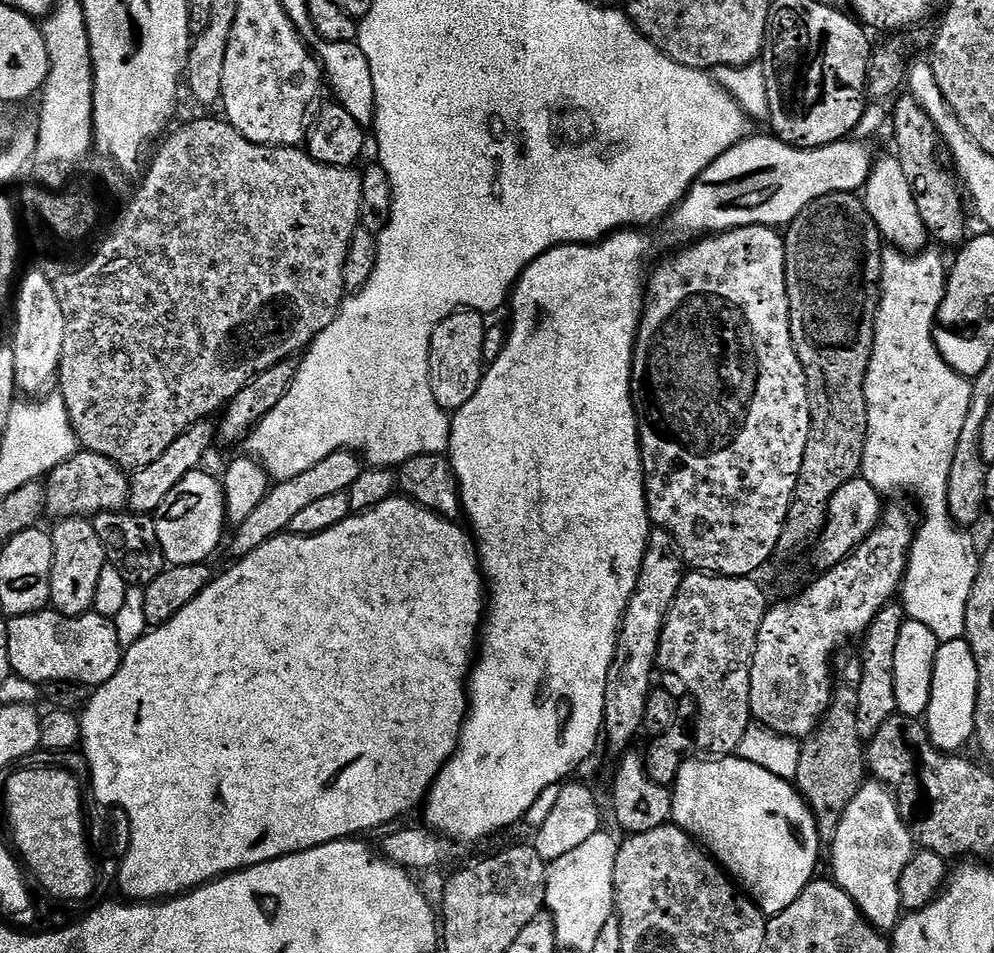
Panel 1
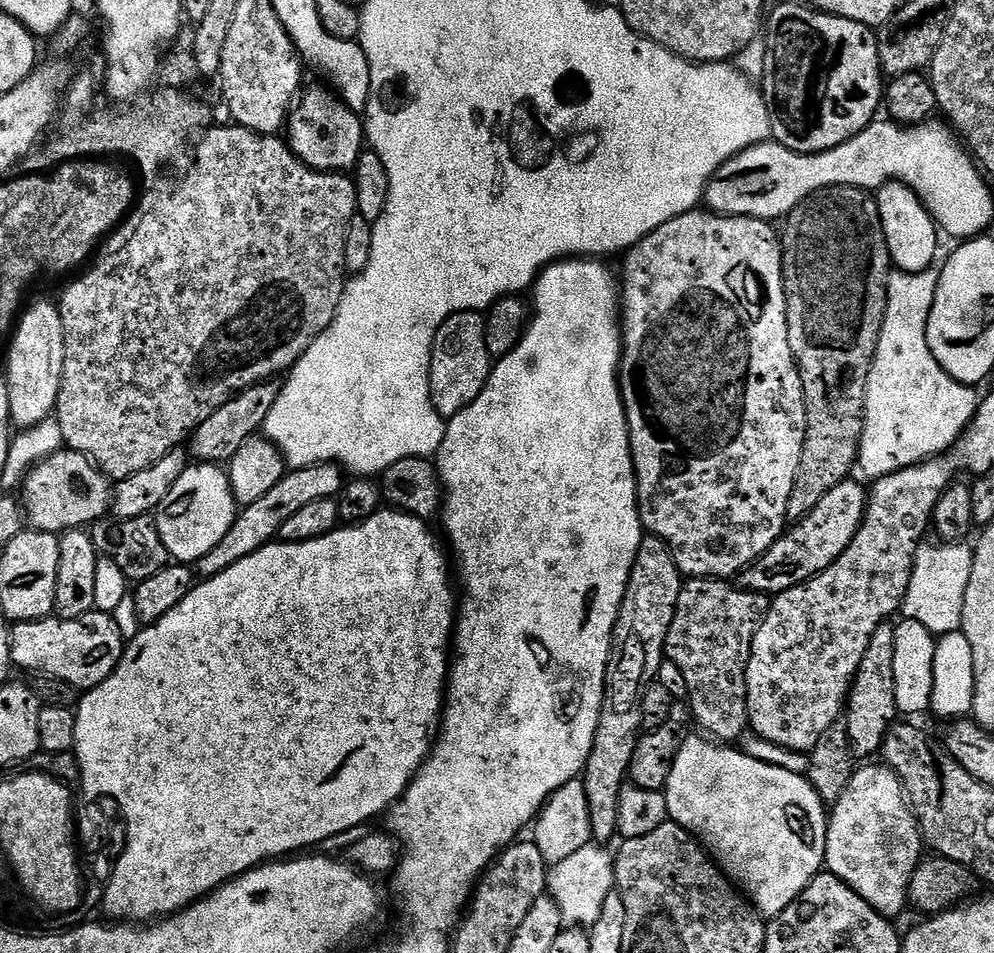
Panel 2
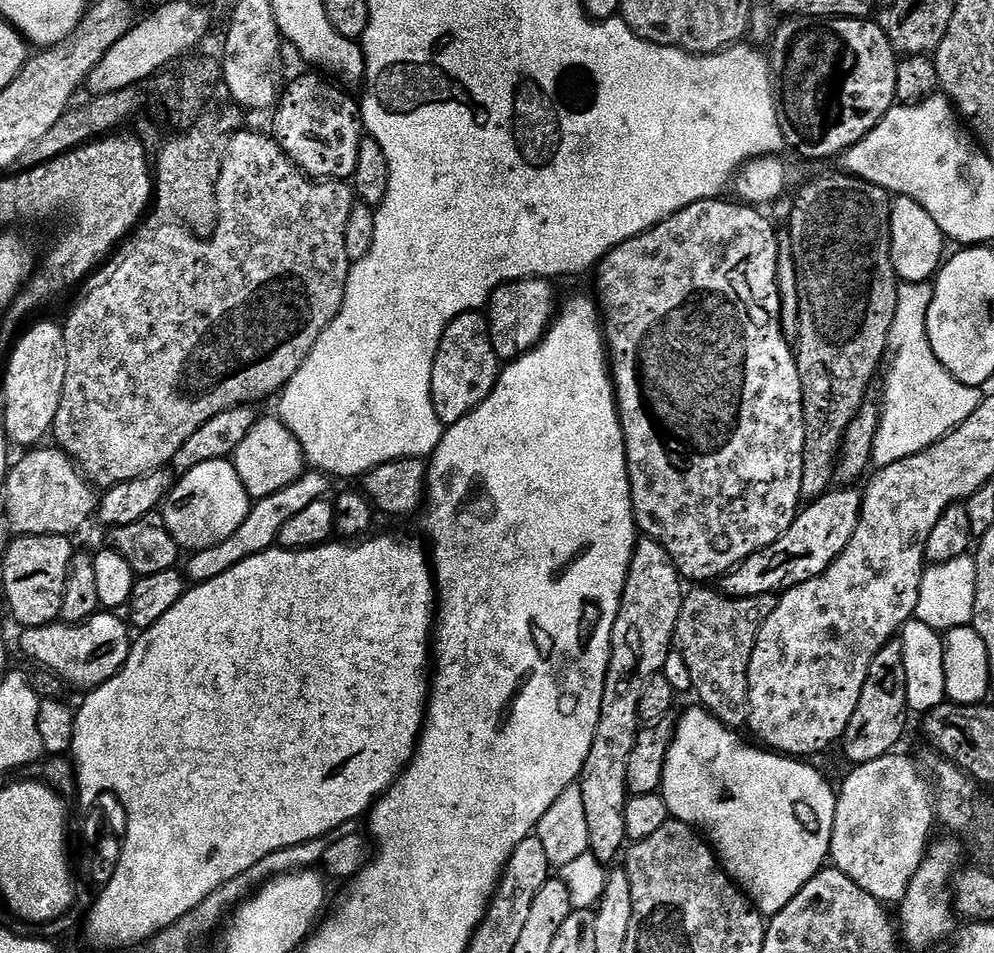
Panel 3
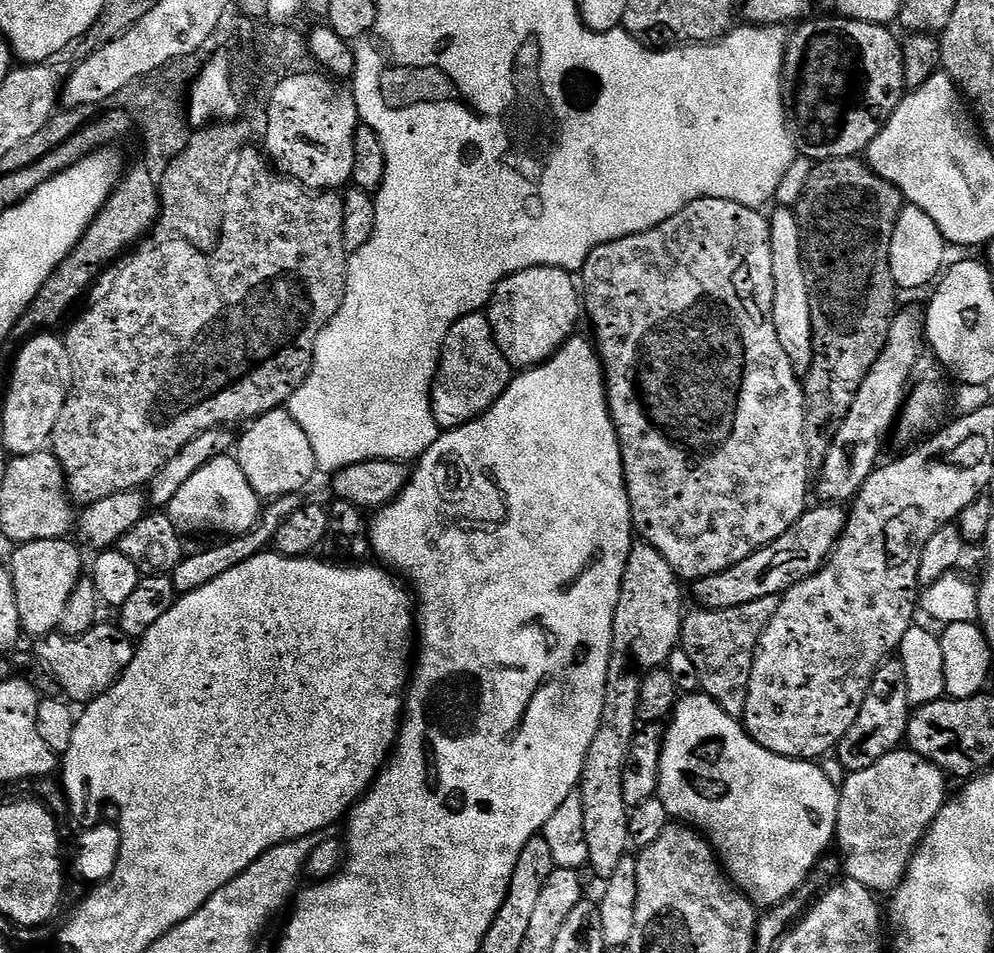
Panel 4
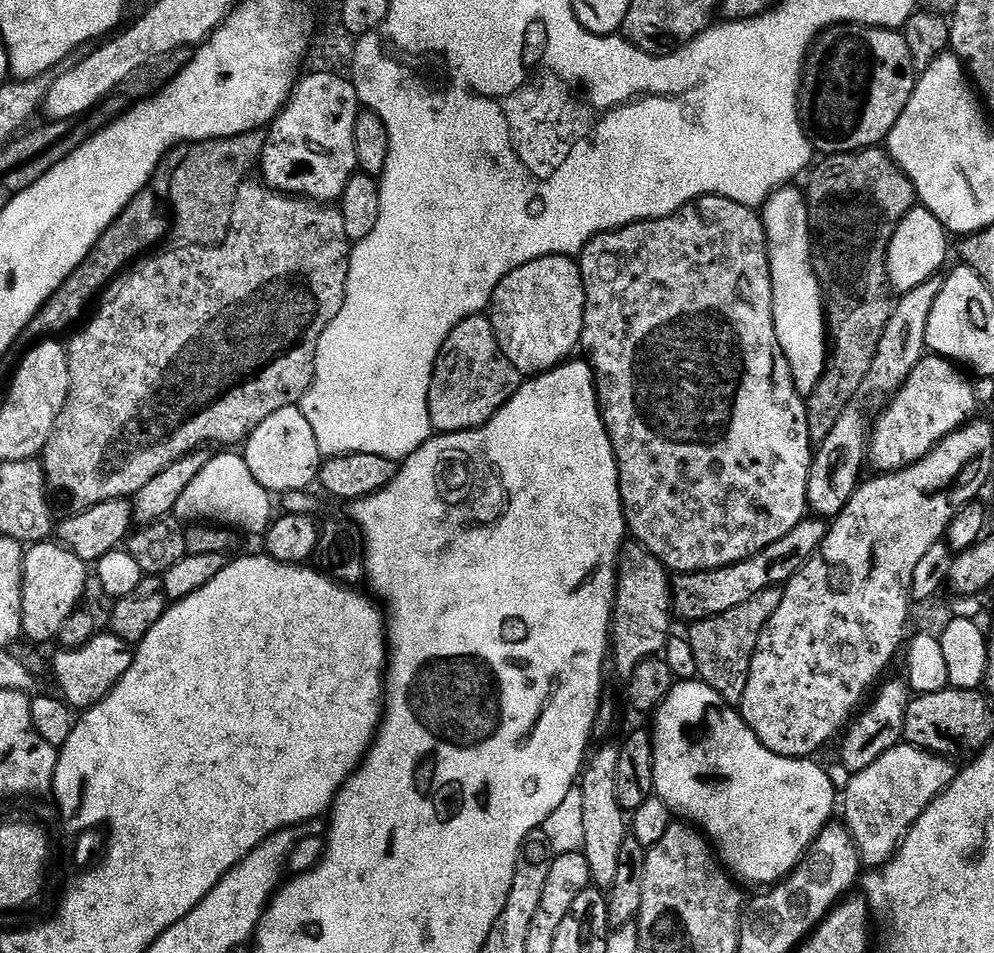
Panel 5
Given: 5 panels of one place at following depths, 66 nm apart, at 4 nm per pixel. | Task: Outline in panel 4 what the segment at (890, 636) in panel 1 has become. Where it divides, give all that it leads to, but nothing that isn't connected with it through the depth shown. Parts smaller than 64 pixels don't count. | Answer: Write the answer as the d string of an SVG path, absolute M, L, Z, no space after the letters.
M889 658L880 665L868 687L866 698L862 702L862 710L858 710L858 718L854 718L854 726L846 730L842 742L838 745L840 764L845 773L866 770L878 762L878 758L886 758L886 754L897 751L905 743L908 734L908 717L914 706L910 702L910 690L906 690L906 666L898 658Z

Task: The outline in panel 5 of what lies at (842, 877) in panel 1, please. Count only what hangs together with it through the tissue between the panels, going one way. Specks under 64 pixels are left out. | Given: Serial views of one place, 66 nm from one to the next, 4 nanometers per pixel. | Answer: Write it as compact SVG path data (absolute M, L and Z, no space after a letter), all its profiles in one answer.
M902 742L849 779L848 789L842 792L842 822L854 838L865 869L879 870L890 863L918 818L954 782L958 768L952 764L951 759Z

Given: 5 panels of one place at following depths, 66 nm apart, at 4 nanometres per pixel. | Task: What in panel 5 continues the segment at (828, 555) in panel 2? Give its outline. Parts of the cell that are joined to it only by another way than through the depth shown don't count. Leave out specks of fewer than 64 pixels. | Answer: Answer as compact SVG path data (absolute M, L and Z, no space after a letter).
M806 518L786 534L786 538L778 538L766 550L756 556L746 558L737 564L725 568L714 568L711 572L682 572L672 580L672 610L677 617L687 622L709 620L718 614L726 614L726 610L734 610L734 606L742 606L742 602L750 602L754 594L762 594L767 588L778 588L787 584L806 562L822 546L828 533L828 524L820 518Z

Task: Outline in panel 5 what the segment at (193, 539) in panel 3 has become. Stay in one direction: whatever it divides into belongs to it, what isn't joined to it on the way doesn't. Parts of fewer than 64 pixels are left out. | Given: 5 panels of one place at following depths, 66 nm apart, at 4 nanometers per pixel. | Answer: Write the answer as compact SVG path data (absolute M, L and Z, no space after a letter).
M224 450L219 454L213 455L210 462L206 462L206 466L202 466L202 474L198 474L198 478L194 478L194 482L190 482L190 486L186 486L186 490L182 490L182 498L178 498L176 503L175 515L184 522L211 522L217 526L227 526L233 530L239 530L241 533L253 532L256 538L263 537L271 526L274 519L274 511L272 512L273 493L264 489L262 485L250 472L247 462L243 455L234 453L232 450Z

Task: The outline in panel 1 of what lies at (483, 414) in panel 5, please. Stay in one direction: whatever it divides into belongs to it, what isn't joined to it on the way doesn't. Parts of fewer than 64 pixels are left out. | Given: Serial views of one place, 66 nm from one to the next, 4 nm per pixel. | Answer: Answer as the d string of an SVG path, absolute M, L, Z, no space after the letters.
M471 310L455 312L436 327L430 342L428 369L430 386L438 406L449 414L455 414L459 408L466 406L480 385L485 374L486 365L482 356L482 344L486 329L485 317Z

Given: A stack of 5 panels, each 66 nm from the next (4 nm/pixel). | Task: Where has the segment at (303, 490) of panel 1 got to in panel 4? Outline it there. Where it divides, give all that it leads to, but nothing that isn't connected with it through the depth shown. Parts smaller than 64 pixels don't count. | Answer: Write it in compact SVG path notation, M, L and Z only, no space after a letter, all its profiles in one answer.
M299 495L280 496L273 499L260 513L260 521L256 524L251 532L233 535L225 544L216 544L213 548L204 548L201 552L185 555L184 559L178 562L175 569L170 573L177 593L193 592L202 586L206 586L210 582L214 582L214 578L218 578L222 574L226 574L226 570L234 570L234 566L242 566L242 562L246 562L250 558L259 556L275 541L279 527L282 522L286 522L286 518L290 518L290 514L294 514L294 510L298 510L302 500Z

